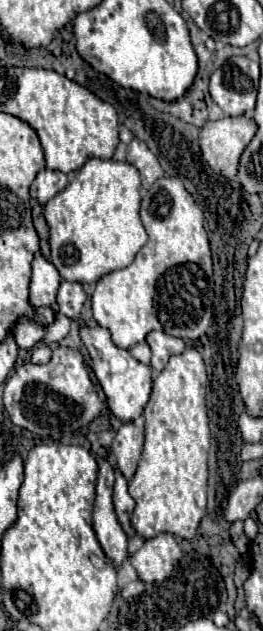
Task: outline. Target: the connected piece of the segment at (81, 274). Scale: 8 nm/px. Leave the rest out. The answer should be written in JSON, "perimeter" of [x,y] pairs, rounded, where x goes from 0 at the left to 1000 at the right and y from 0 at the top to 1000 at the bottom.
{"perimeter":[[[342,250],[297,273],[281,273],[259,295],[167,326],[167,342],[190,361],[190,415],[221,425],[228,437],[281,447],[373,447],[388,437],[494,422],[563,380],[525,342],[532,314],[532,279],[502,260]]]}

